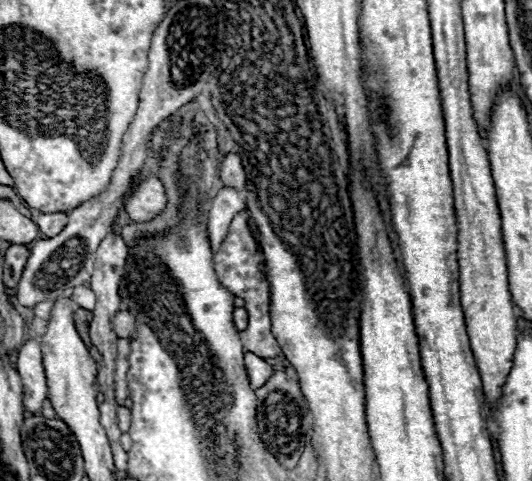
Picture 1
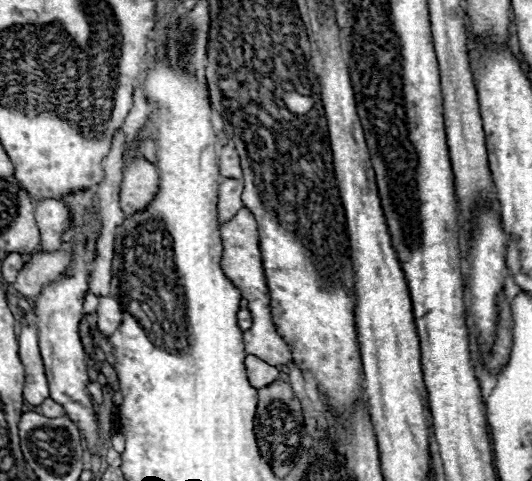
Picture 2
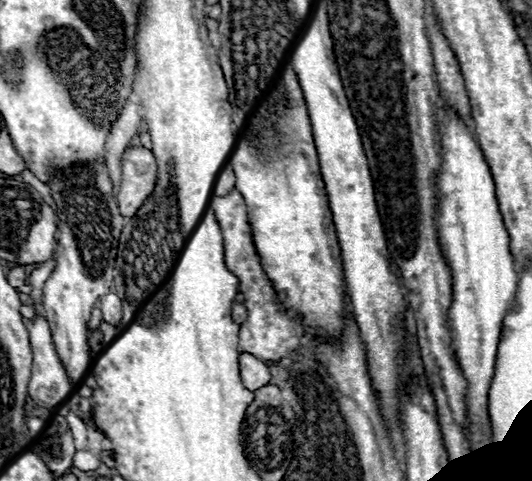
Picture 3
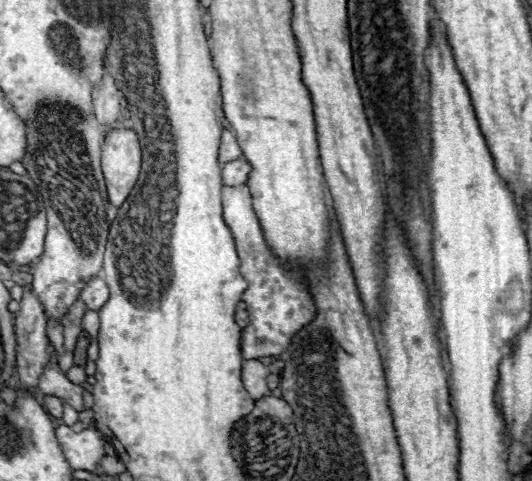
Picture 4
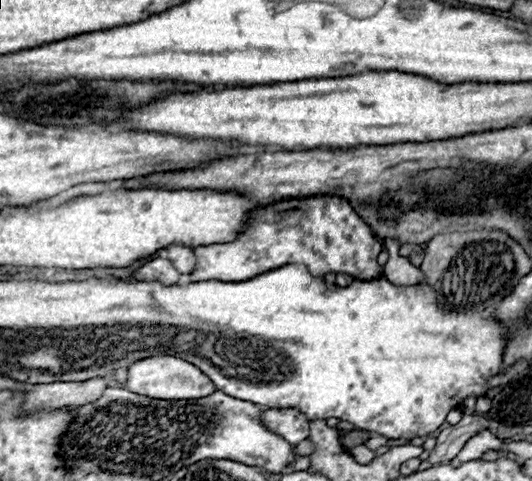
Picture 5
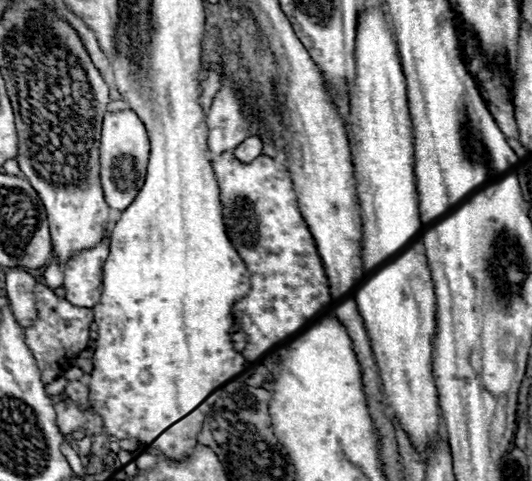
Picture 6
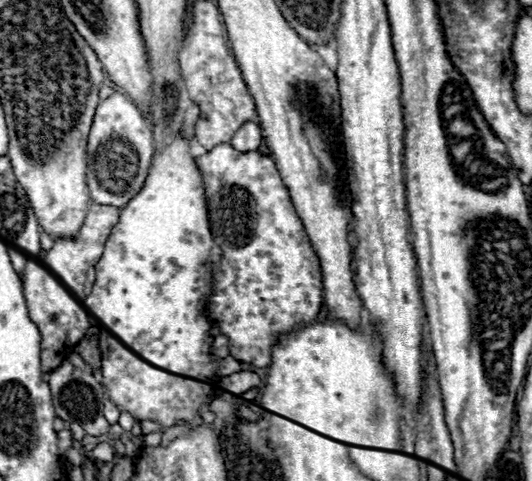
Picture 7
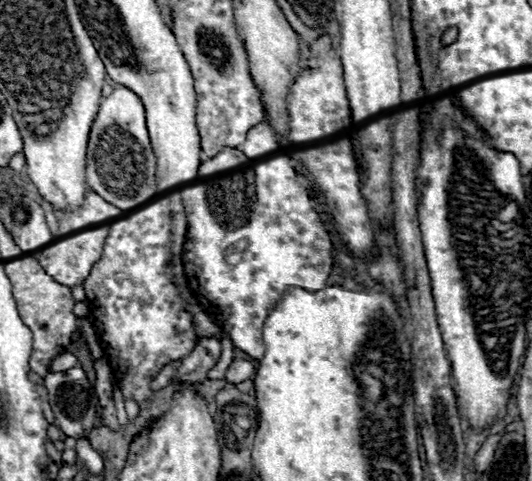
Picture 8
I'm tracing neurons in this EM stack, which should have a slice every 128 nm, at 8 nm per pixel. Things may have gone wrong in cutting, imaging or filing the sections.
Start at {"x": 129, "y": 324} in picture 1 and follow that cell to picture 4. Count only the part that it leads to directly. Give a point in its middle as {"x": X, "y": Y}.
{"x": 94, "y": 295}

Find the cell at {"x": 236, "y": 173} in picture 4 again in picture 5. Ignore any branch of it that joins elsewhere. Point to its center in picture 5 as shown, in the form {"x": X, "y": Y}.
{"x": 183, "y": 258}

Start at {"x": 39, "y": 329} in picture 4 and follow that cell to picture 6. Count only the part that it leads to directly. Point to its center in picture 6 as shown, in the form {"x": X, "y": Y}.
{"x": 19, "y": 284}

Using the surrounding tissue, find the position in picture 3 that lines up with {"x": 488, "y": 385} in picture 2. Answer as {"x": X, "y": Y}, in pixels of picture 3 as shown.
{"x": 485, "y": 383}

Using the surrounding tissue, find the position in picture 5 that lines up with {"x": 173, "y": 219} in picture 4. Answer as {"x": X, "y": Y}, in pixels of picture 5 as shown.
{"x": 234, "y": 331}

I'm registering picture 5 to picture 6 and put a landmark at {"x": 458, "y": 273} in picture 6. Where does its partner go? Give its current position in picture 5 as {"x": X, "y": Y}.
{"x": 332, "y": 46}

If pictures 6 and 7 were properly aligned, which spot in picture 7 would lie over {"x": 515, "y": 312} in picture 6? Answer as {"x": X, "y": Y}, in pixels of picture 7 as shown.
{"x": 518, "y": 327}

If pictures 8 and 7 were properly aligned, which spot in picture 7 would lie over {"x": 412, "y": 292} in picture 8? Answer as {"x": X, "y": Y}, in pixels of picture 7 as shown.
{"x": 410, "y": 303}

